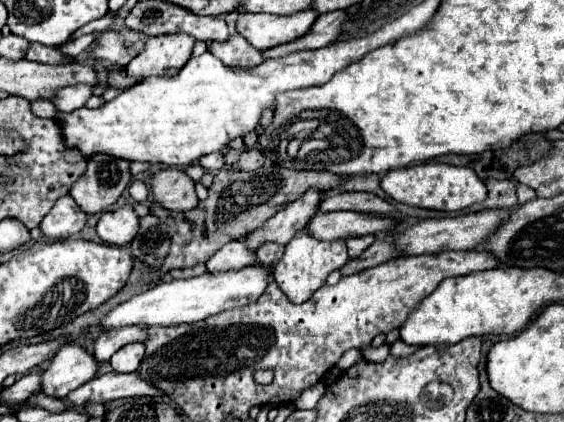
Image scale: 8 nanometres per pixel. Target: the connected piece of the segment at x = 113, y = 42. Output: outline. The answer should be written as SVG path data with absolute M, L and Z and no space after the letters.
M113 29L99 31L93 41L93 49L91 49L91 59L123 63L123 65L127 65L136 55L133 51L127 51L121 33Z

